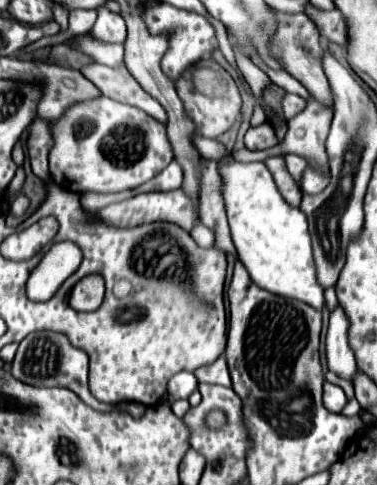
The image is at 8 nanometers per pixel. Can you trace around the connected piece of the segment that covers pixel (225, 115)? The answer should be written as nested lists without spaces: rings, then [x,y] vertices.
[[[187,70],[187,74],[175,82],[177,94],[183,100],[187,114],[197,124],[197,132],[205,138],[219,138],[241,114],[241,94],[227,72],[225,78],[229,80],[229,94],[225,100],[209,100],[207,96],[193,90],[191,70]]]

